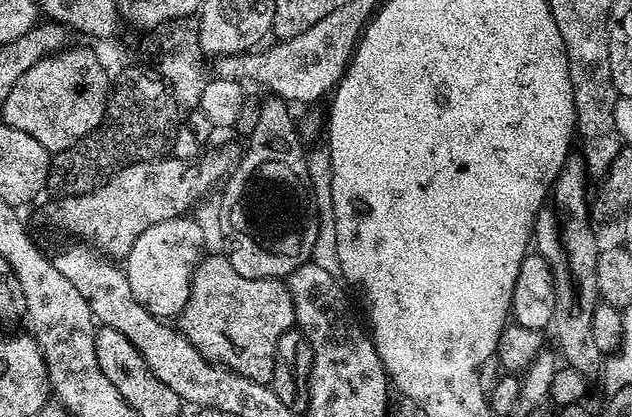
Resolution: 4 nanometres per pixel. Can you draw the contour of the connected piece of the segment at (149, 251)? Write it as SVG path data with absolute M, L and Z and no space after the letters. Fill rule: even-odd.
M193 216L172 218L145 226L123 259L123 269L133 299L162 320L171 320L180 315L185 301L189 299L189 279L193 277L202 257L201 245L204 242L205 234Z

